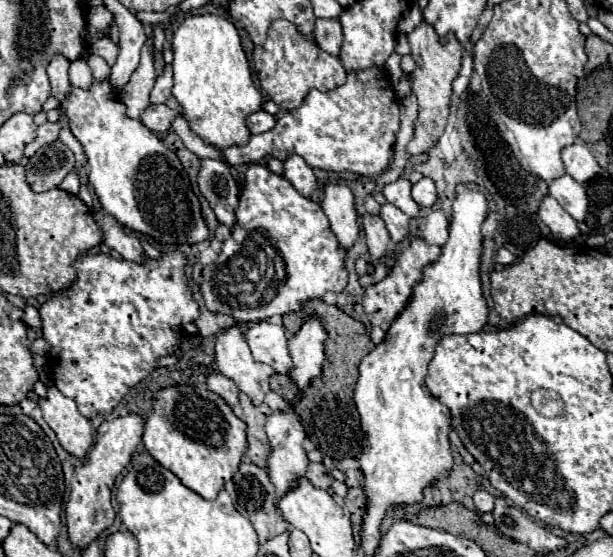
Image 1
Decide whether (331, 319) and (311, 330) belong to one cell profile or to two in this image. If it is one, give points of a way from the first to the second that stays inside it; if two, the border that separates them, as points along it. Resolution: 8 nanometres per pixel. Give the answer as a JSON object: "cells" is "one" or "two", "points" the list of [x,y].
{"cells":"two","points":[[288,336],[296,335],[302,328],[302,325],[311,318],[319,318],[327,333],[327,339],[324,341],[325,361],[323,368]]}

